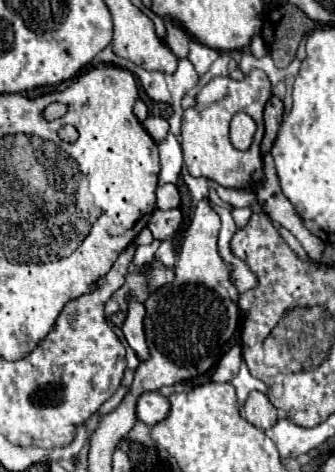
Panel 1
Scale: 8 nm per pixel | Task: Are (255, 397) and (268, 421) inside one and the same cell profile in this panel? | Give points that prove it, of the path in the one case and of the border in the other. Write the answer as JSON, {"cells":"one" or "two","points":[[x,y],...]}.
{"cells":"one","points":[[261,410]]}

